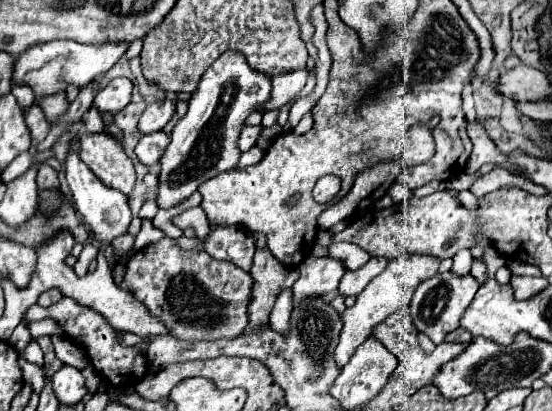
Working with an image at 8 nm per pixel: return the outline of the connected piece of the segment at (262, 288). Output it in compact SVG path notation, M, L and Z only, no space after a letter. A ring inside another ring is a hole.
M266 247L256 249L250 275L254 277L256 283L252 289L252 303L248 307L250 323L244 335L262 323L268 323L268 315L270 315L270 309L274 305L278 291L284 287L292 287L294 281L298 279L298 271L290 267L286 269L282 263L278 263L278 259Z

